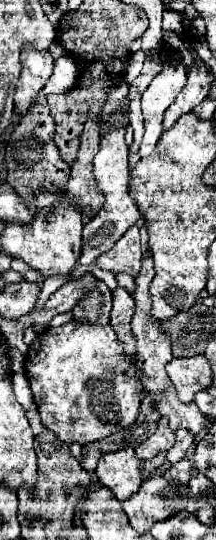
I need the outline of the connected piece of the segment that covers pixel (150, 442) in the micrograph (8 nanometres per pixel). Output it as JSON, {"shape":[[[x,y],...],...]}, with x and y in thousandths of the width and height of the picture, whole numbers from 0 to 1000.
{"shape":[[[750,772],[741,783],[731,783],[731,794],[704,809],[685,809],[667,820],[648,820],[630,828],[630,843],[648,850],[704,850],[713,843],[750,839],[750,835],[778,835],[815,817],[815,806],[806,798],[778,791],[778,776]]]}

